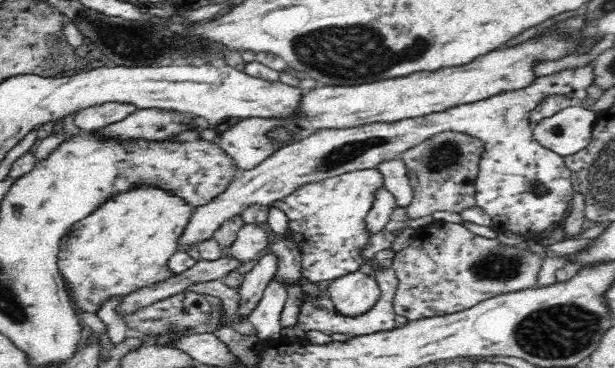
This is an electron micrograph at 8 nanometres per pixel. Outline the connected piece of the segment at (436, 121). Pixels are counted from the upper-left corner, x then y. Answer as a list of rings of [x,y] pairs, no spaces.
[[[595,60],[582,66],[582,68],[564,68],[560,72],[548,74],[548,76],[536,77],[528,86],[518,90],[506,91],[495,94],[490,98],[482,99],[470,104],[453,106],[452,108],[417,116],[416,118],[404,118],[398,122],[372,122],[372,124],[360,124],[352,128],[322,128],[315,130],[310,136],[297,140],[290,146],[284,146],[273,152],[266,160],[263,160],[252,170],[241,171],[236,180],[230,182],[229,188],[224,190],[221,196],[214,198],[206,206],[198,206],[194,209],[192,218],[188,222],[180,238],[178,250],[186,250],[188,246],[200,244],[206,239],[212,238],[214,232],[222,226],[223,222],[241,215],[251,204],[269,205],[272,201],[289,195],[297,186],[307,182],[319,181],[339,174],[354,172],[354,170],[374,169],[378,164],[398,157],[402,152],[418,146],[424,140],[436,136],[441,132],[456,131],[476,136],[485,144],[484,156],[480,164],[476,178],[476,205],[482,207],[492,217],[491,227],[498,233],[510,230],[510,232],[524,236],[525,238],[537,238],[537,234],[544,232],[549,227],[563,221],[571,210],[572,198],[574,198],[572,173],[567,169],[563,157],[547,148],[544,148],[532,134],[532,123],[529,120],[530,110],[538,108],[538,104],[544,102],[548,96],[565,96],[574,101],[579,107],[590,109],[591,105],[584,105],[587,101],[586,92],[592,86],[595,79]]]

